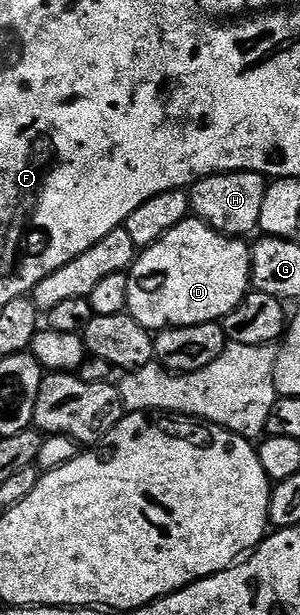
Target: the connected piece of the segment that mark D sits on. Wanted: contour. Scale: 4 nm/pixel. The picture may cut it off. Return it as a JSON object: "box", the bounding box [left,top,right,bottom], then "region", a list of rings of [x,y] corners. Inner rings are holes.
{"box":[127,219,251,331],"region":[[[186,219],[171,227],[163,239],[154,245],[140,250],[133,268],[128,270],[129,286],[127,312],[135,318],[143,328],[150,331],[171,329],[174,325],[202,325],[208,321],[220,322],[250,292],[251,259],[250,246],[242,238],[228,237],[215,231],[207,223],[196,219]]]}

